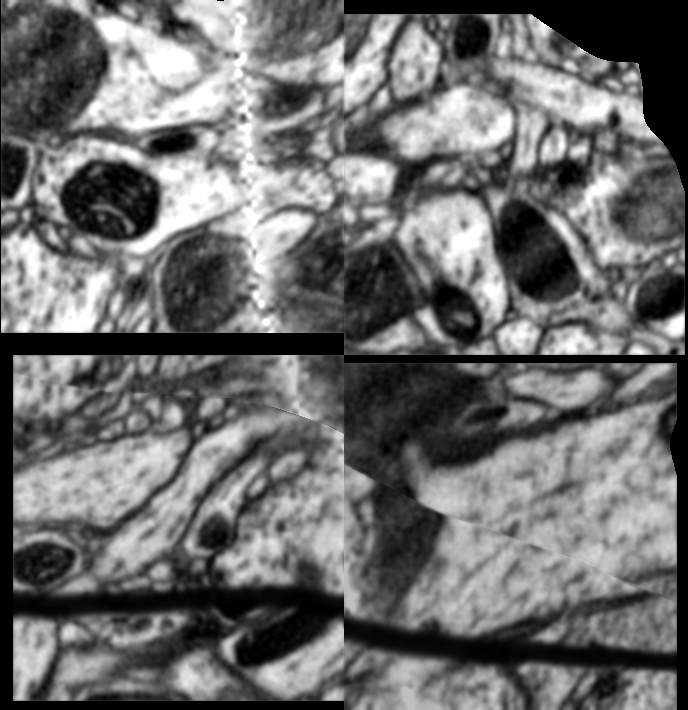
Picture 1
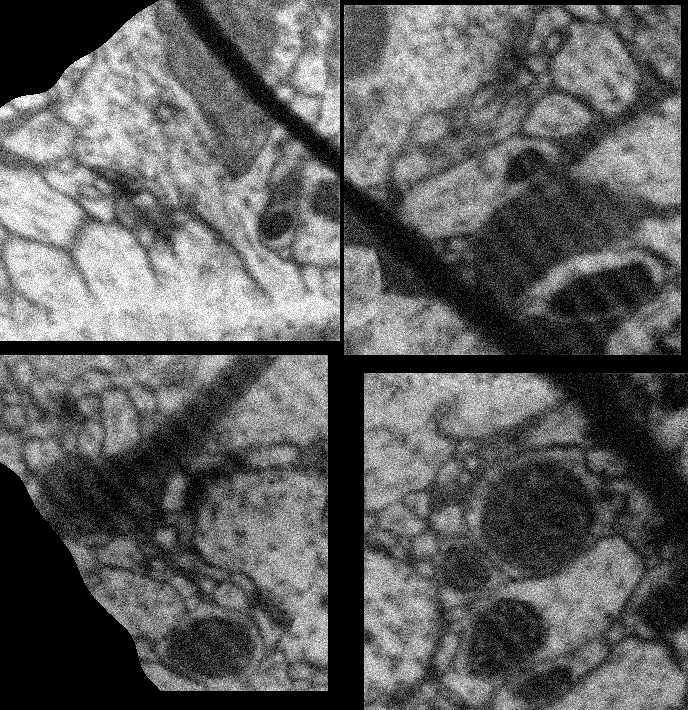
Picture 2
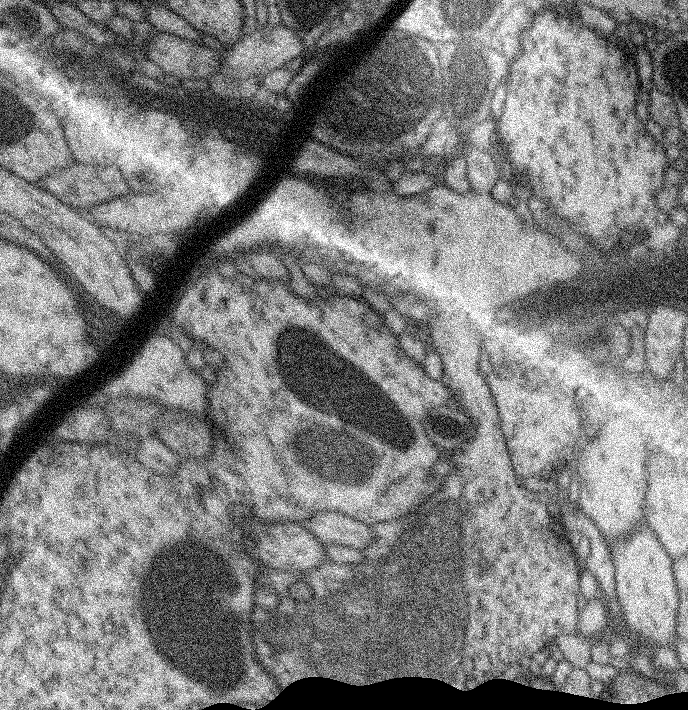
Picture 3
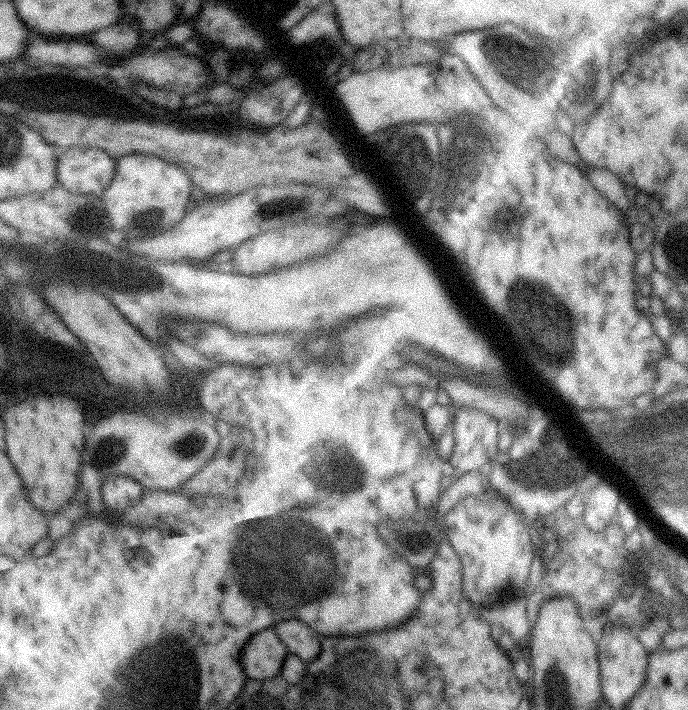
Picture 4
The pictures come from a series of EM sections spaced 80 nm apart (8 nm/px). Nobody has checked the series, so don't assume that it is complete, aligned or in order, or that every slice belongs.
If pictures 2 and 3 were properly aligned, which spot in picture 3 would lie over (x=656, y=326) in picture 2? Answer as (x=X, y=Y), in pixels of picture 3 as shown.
(x=137, y=208)

